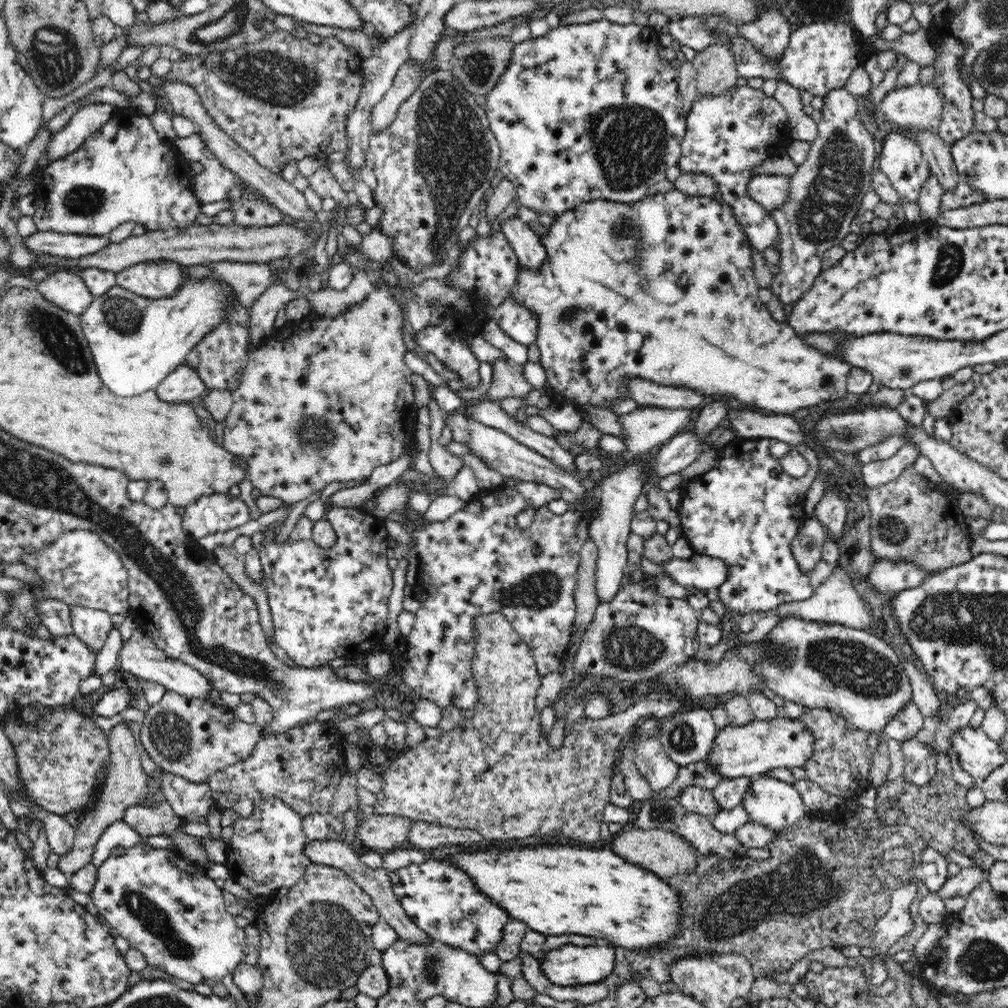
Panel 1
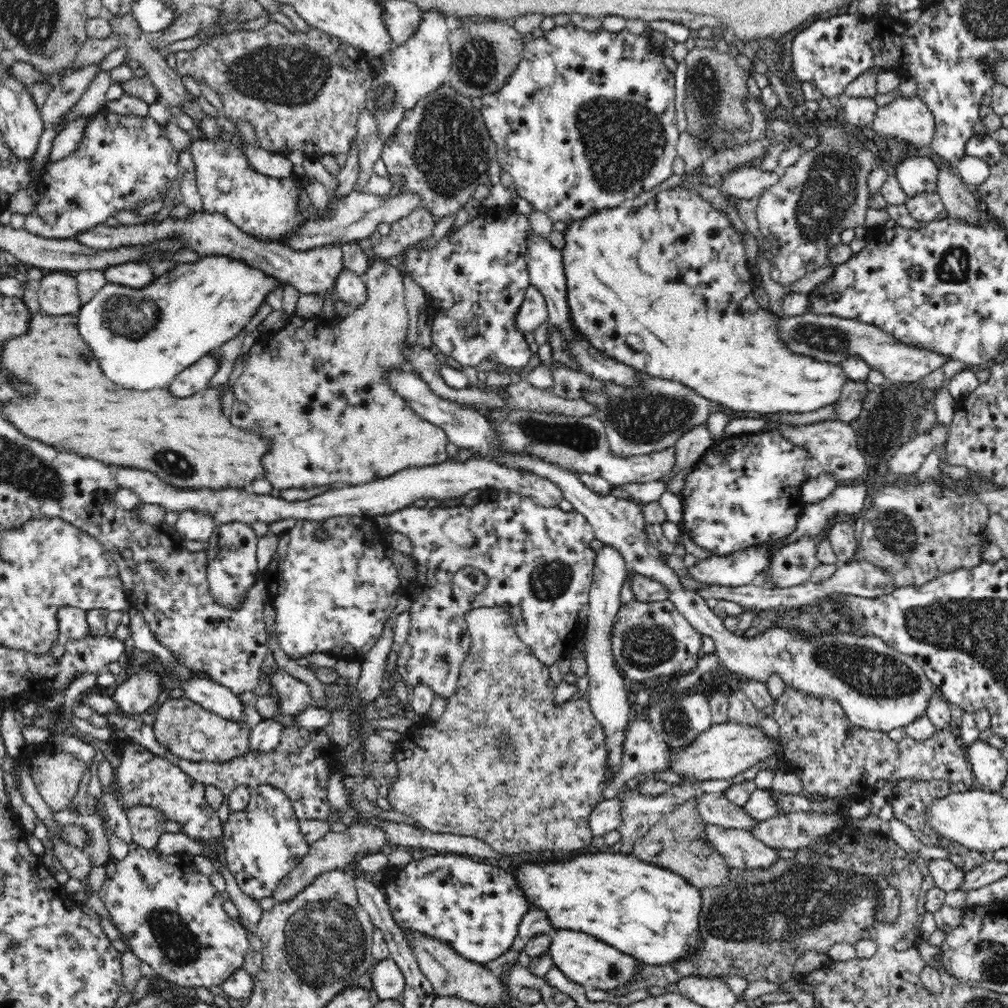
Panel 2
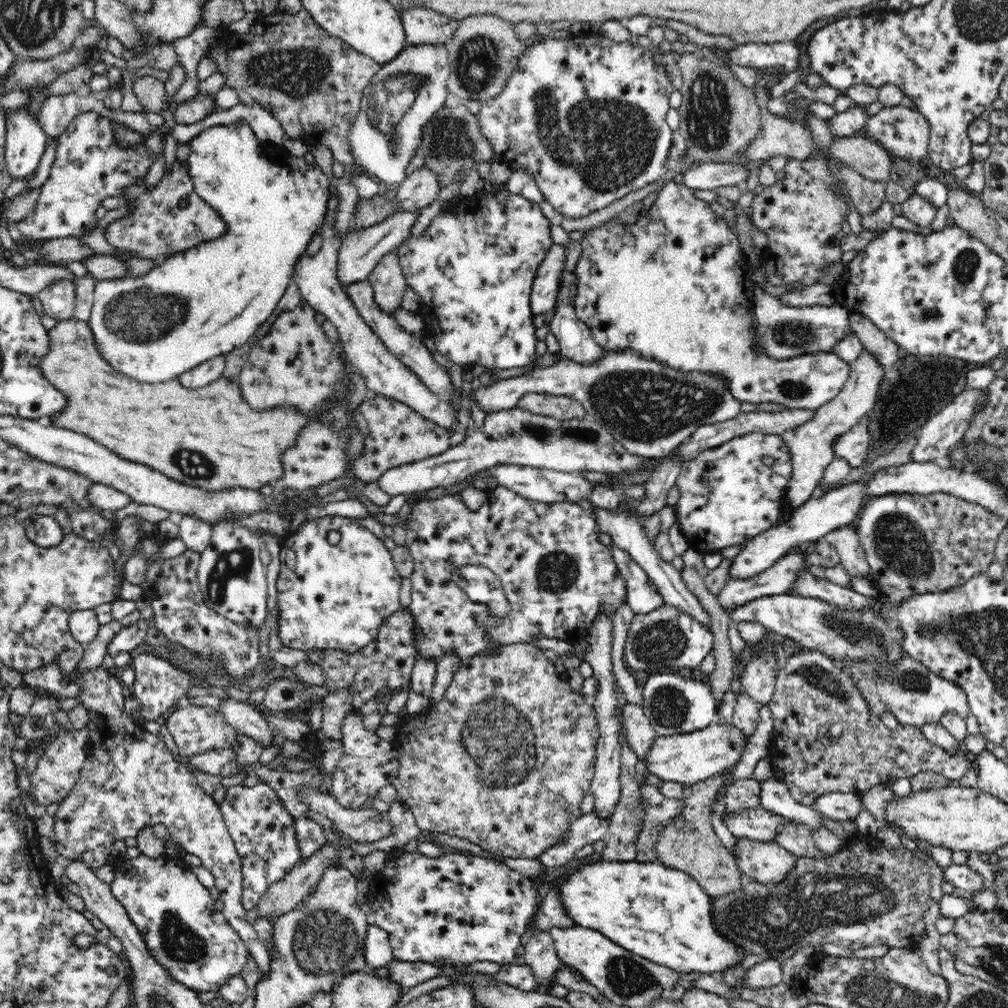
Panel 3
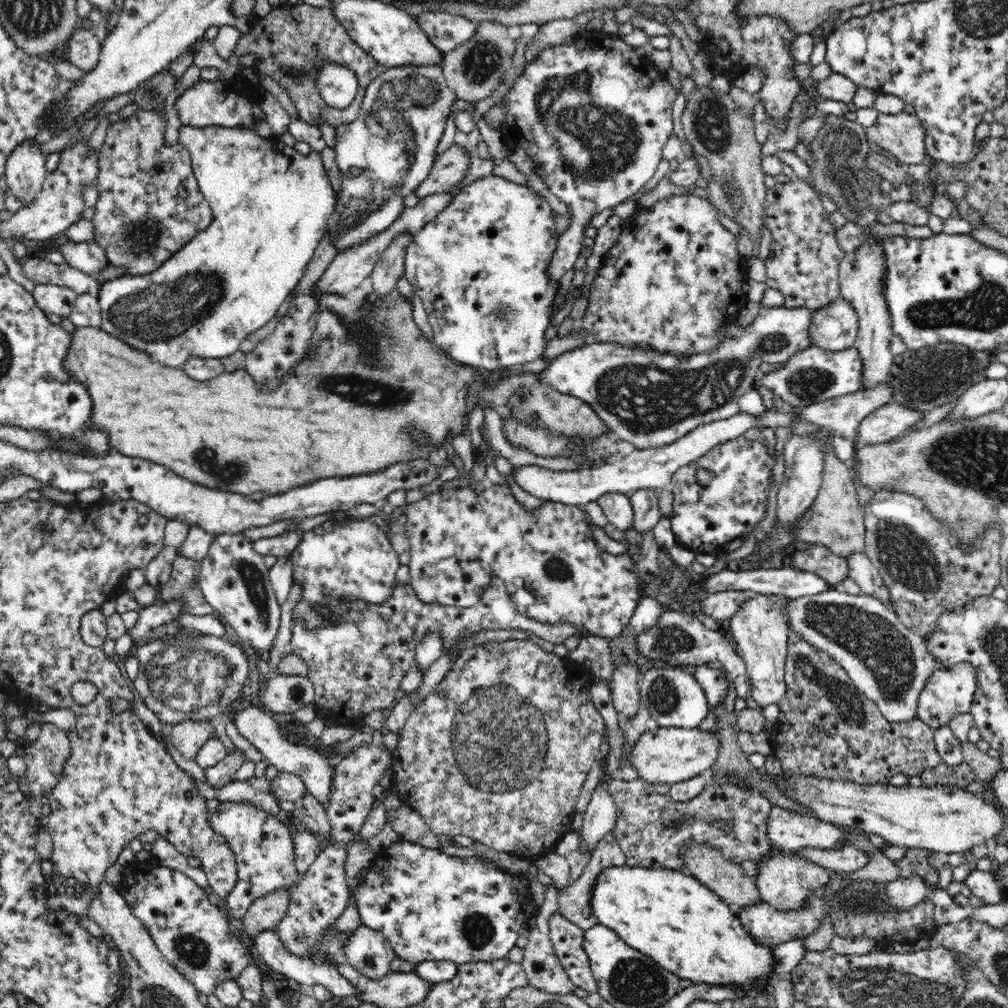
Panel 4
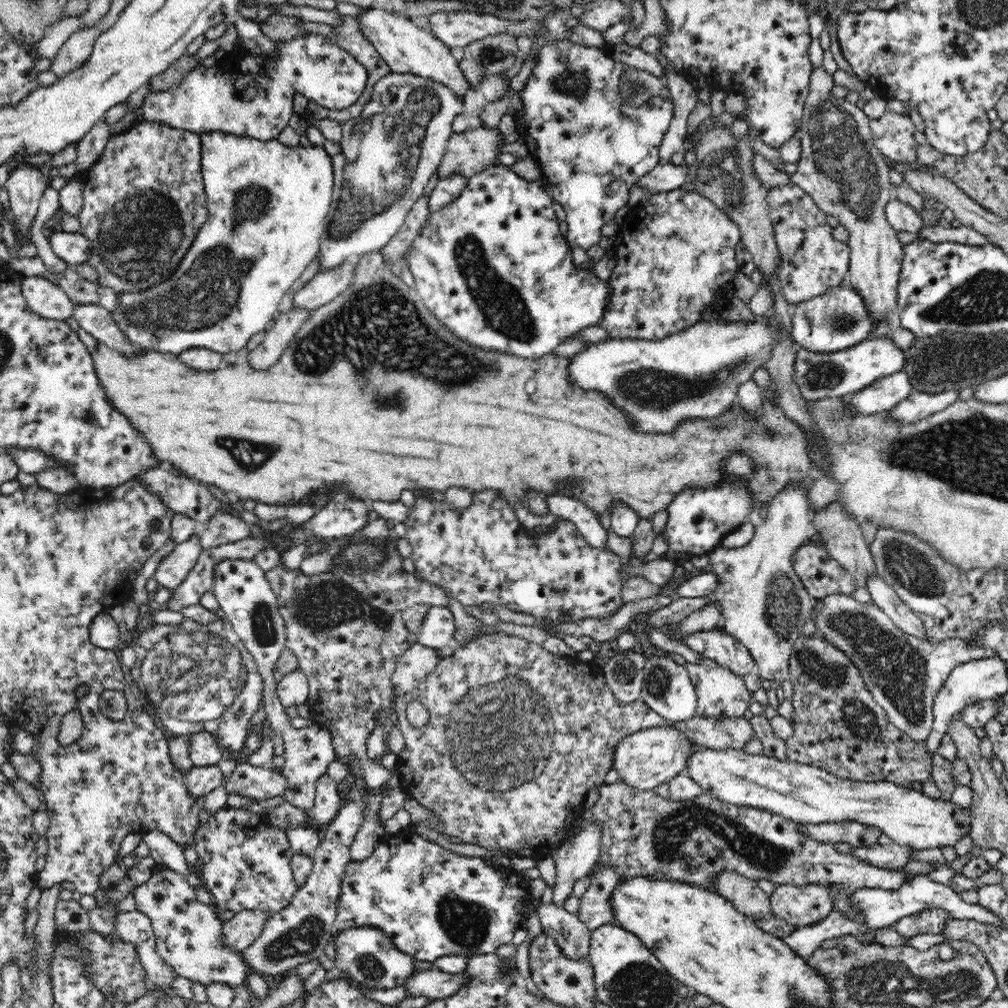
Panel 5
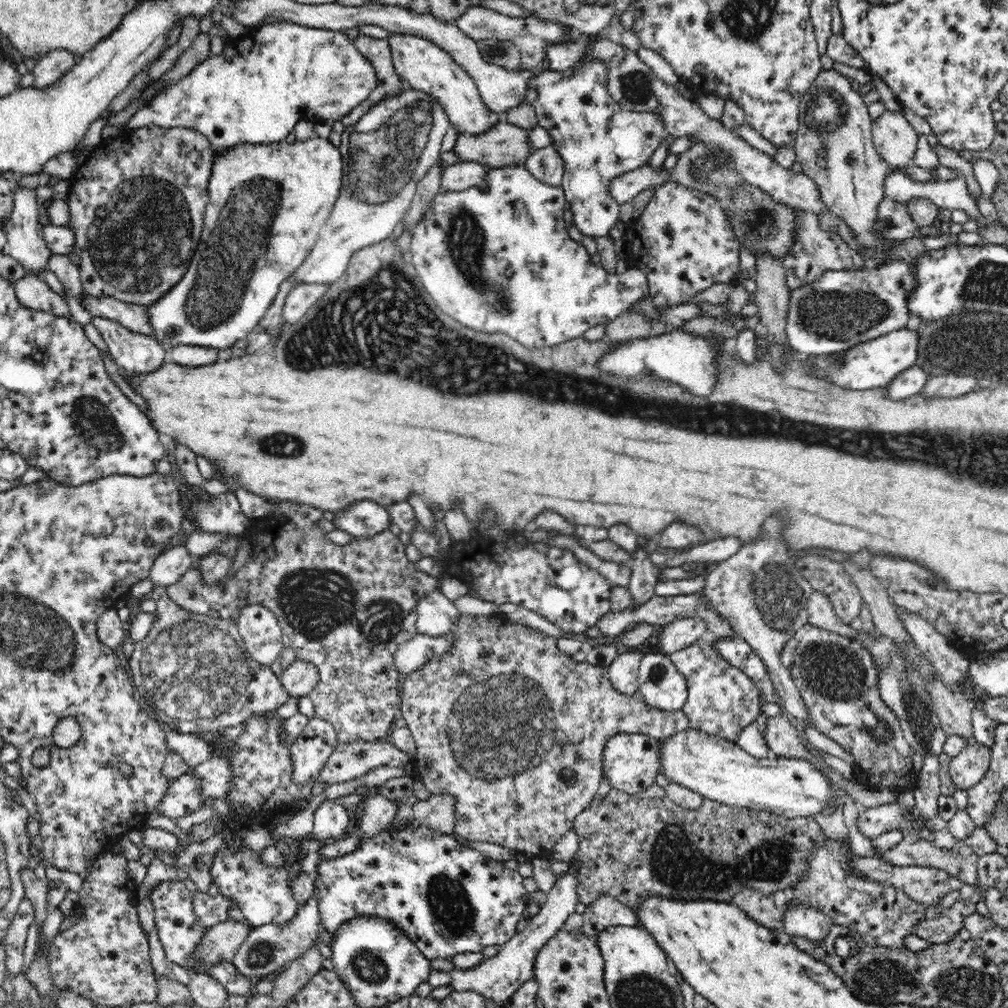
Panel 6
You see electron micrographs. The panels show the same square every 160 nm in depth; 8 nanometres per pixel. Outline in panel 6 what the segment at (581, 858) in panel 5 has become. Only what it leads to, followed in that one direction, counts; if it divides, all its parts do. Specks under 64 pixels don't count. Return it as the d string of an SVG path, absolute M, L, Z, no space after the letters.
M571 860L568 870L557 877L554 886L547 894L547 901L539 907L539 913L531 918L526 928L516 933L506 944L503 944L500 951L494 957L484 958L480 964L468 968L468 970L452 969L448 972L431 969L427 983L434 988L440 986L450 987L452 991L474 991L481 994L485 999L494 1000L498 1006L503 1005L514 993L530 980L534 974L534 958L536 953L548 942L552 936L564 928L566 918L574 912L578 902L577 897L577 860Z

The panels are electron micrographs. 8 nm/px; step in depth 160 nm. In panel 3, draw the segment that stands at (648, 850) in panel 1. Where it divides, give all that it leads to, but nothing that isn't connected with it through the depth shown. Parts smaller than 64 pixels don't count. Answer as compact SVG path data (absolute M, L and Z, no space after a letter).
M722 773L691 785L688 795L682 798L684 804L682 813L666 820L664 824L660 824L660 830L656 832L656 844L652 848L657 862L673 869L683 870L711 897L730 894L730 892L738 890L740 876L742 876L734 855L716 837L710 820L713 814L714 796L722 788L729 773Z

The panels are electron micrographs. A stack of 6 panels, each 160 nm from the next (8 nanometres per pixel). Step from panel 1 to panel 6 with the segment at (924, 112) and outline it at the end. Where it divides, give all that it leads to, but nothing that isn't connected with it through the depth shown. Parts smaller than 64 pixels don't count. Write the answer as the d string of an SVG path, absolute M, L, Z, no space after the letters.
M900 111L884 112L873 120L873 145L879 155L894 169L912 163L918 134Z

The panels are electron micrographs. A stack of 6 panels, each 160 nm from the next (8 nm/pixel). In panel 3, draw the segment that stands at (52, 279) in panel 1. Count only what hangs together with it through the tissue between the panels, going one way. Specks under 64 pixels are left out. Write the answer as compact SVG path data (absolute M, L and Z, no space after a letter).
M70 278L52 281L36 294L42 310L56 320L72 318L75 313L75 284Z

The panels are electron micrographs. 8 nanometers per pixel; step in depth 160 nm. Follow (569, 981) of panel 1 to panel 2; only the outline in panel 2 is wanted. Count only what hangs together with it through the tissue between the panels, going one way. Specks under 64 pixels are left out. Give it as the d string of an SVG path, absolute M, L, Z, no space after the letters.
M572 930L556 932L552 944L550 944L549 953L553 960L553 966L564 973L566 980L587 989L596 988L603 991L626 986L632 980L632 976L636 974L636 966L639 964L634 957L620 952L592 935Z

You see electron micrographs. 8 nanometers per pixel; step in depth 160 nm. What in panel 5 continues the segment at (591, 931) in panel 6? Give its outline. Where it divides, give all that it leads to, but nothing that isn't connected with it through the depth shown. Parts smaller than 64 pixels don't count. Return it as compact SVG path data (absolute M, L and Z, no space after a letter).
M597 861L588 872L588 886L579 898L577 917L592 931L603 924L613 924L610 894L621 878L613 864Z

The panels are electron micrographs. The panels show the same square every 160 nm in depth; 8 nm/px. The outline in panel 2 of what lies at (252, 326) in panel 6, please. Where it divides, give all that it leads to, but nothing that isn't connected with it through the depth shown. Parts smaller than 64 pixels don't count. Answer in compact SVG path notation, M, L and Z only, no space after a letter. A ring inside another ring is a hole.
M228 134L225 139L200 139L194 141L189 147L194 164L196 185L202 196L203 210L209 213L218 213L229 218L240 230L259 240L276 241L284 238L288 232L292 232L300 222L303 222L298 213L298 178L292 175L290 178L276 179L264 176L252 169L238 137ZM202 257L195 263L180 263L141 289L106 283L90 302L80 307L77 314L79 334L96 354L104 374L118 386L130 390L164 388L198 358L232 340L246 322L250 322L256 308L264 304L266 294L281 285L278 279L248 267L246 263L228 257Z

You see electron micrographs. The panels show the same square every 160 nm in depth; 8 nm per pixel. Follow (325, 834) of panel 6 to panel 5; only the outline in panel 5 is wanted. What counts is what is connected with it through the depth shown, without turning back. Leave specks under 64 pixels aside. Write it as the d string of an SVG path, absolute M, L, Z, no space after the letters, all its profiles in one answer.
M322 774L316 780L314 810L310 818L311 824L319 830L338 815L343 806L336 784L328 774Z

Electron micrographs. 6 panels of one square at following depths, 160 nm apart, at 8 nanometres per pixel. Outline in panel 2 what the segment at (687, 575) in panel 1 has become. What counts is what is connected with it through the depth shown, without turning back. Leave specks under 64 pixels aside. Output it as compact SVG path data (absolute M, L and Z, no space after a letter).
M748 548L728 555L712 554L688 568L689 577L704 585L744 586L769 568L769 548Z

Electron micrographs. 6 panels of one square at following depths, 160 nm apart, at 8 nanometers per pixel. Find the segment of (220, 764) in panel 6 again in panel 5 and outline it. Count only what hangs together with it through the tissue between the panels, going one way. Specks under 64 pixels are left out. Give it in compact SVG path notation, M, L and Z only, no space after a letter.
M238 763L232 776L224 782L226 792L237 792L257 802L282 796L287 789L287 780L282 769L256 767Z

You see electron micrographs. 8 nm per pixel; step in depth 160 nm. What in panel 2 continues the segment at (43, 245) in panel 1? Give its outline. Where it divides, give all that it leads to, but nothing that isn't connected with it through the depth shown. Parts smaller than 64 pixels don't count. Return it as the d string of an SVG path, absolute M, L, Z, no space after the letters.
M200 211L186 219L167 219L164 222L149 225L119 225L110 227L104 224L72 236L76 242L96 250L112 250L128 244L148 244L162 238L179 236L185 244L201 256L228 257L234 261L248 264L265 275L280 280L282 284L292 285L301 294L328 294L334 291L336 278L344 268L341 245L326 245L306 252L296 252L278 243L278 241L259 240L240 230L229 218L218 213Z

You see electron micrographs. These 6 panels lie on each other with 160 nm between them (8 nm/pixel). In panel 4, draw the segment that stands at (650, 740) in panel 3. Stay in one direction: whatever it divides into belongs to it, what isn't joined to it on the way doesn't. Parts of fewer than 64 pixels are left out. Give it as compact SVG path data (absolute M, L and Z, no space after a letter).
M632 664L615 667L612 678L609 679L609 686L613 705L620 716L632 718L641 704L641 696L636 685L640 670Z

